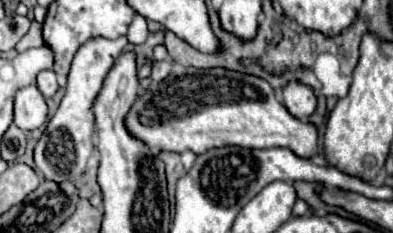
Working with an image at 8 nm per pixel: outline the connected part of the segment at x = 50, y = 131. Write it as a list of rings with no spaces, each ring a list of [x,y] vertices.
[[[97,37],[95,41],[87,41],[83,45],[71,65],[71,73],[67,77],[67,91],[65,97],[55,113],[55,117],[49,121],[45,135],[37,141],[35,147],[35,169],[39,175],[43,175],[45,181],[71,181],[75,177],[81,177],[87,169],[87,161],[93,151],[93,135],[95,135],[95,115],[93,105],[103,89],[105,77],[111,71],[117,57],[123,53],[127,45],[127,37],[119,39],[103,39]]]

